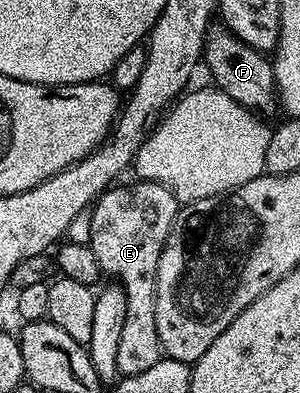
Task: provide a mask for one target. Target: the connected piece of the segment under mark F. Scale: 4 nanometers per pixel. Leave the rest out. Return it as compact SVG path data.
M213 21L206 29L204 38L203 66L212 70L212 79L219 90L234 97L247 111L255 111L268 117L275 107L278 107L278 92L276 78L272 68L272 59L265 52L246 45L222 21Z

